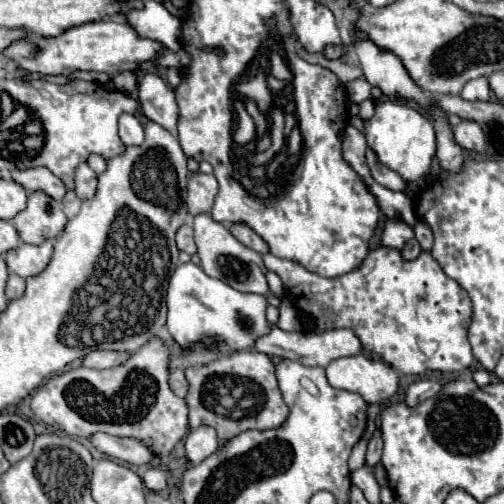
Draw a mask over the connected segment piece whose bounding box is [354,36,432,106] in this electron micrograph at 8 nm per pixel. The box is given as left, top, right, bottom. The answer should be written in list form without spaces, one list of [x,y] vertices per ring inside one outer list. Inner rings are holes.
[[[364,36],[354,40],[354,50],[358,54],[364,76],[372,82],[372,86],[378,86],[384,96],[400,92],[400,96],[406,96],[408,100],[414,100],[420,106],[432,104],[392,52],[378,48]]]

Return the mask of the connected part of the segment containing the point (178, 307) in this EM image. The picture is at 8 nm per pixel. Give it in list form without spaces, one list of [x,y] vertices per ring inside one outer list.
[[[192,262],[180,264],[168,284],[166,294],[168,304],[168,330],[174,340],[190,348],[196,340],[220,340],[218,350],[248,350],[254,346],[254,340],[268,332],[266,322],[266,296],[258,294],[242,294],[222,280],[210,278],[204,270]]]

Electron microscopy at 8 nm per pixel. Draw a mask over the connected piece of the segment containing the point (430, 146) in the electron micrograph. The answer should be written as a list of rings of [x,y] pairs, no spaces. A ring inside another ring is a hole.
[[[390,100],[380,102],[374,116],[364,120],[364,136],[378,160],[390,170],[396,170],[410,184],[406,190],[408,196],[416,196],[426,186],[422,178],[428,174],[430,162],[436,154],[436,130],[416,108],[398,106]]]

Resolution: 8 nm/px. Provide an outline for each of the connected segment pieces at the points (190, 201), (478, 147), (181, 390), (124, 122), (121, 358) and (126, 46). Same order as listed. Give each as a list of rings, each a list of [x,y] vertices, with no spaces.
[[[202,172],[192,174],[188,180],[188,198],[186,198],[188,212],[194,216],[210,212],[216,194],[218,194],[218,182],[212,174]]]
[[[460,120],[458,126],[452,128],[454,132],[454,140],[470,152],[486,152],[486,134],[482,132],[480,124],[474,120]]]
[[[172,370],[172,372],[170,372],[170,378],[168,378],[168,384],[170,384],[170,388],[172,388],[172,392],[174,392],[176,396],[180,396],[180,398],[186,396],[188,382],[186,382],[182,370]]]
[[[120,114],[118,126],[120,126],[120,138],[126,146],[130,144],[138,146],[144,140],[144,126],[132,114]]]
[[[90,352],[84,358],[84,366],[88,368],[114,368],[124,364],[132,352]]]
[[[100,20],[74,26],[56,38],[44,38],[36,32],[28,32],[26,38],[10,44],[4,54],[20,64],[22,72],[42,72],[42,74],[64,74],[68,76],[74,70],[94,70],[106,72],[110,76],[118,72],[132,70],[136,72],[142,62],[154,60],[162,52],[164,44],[148,40],[136,34],[136,30],[126,20]]]

